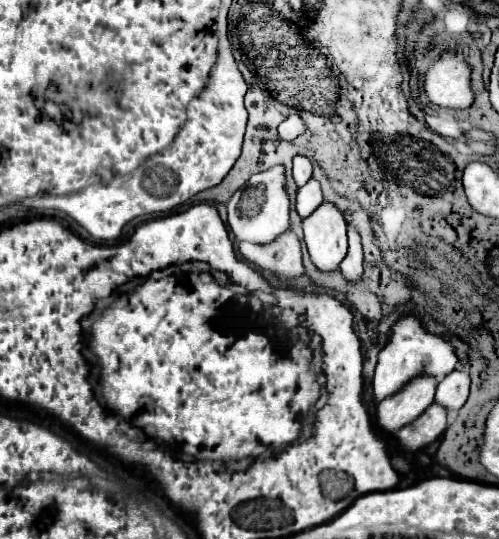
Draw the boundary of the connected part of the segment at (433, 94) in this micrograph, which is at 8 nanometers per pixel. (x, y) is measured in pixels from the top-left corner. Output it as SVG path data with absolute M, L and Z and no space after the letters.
M444 53L436 63L432 63L426 73L424 87L426 87L428 99L440 107L466 109L474 101L474 93L470 89L470 67L464 63L462 53Z

